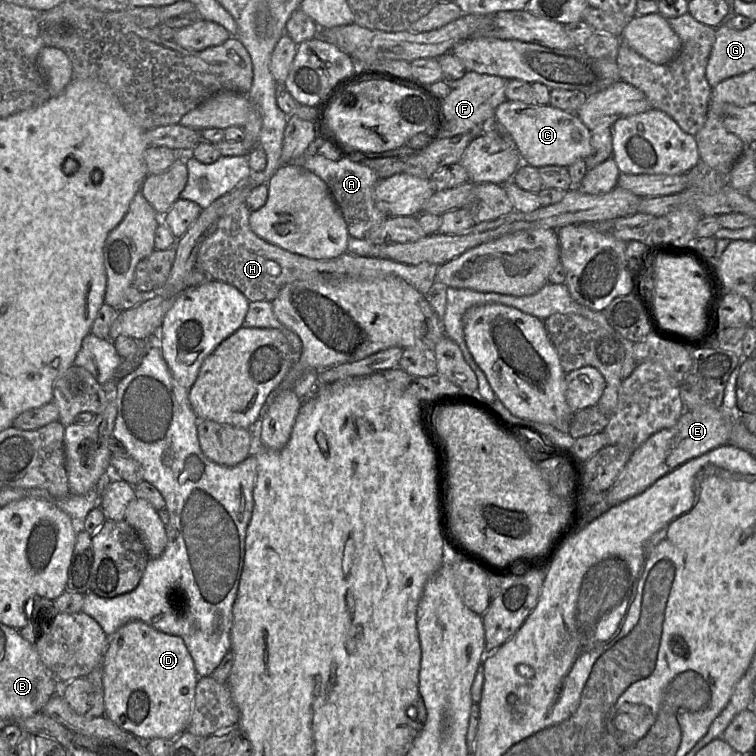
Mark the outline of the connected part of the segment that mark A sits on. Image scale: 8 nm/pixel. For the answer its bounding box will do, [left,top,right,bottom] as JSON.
[289,154,389,239]

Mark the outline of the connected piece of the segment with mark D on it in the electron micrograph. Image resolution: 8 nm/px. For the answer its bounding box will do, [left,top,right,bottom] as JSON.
[101,620,199,741]

